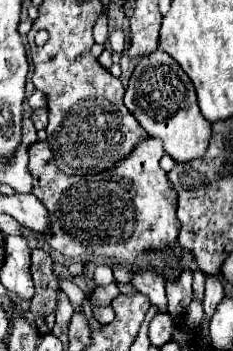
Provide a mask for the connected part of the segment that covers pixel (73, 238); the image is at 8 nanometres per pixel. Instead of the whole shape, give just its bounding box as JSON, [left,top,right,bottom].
[28,137,180,283]

